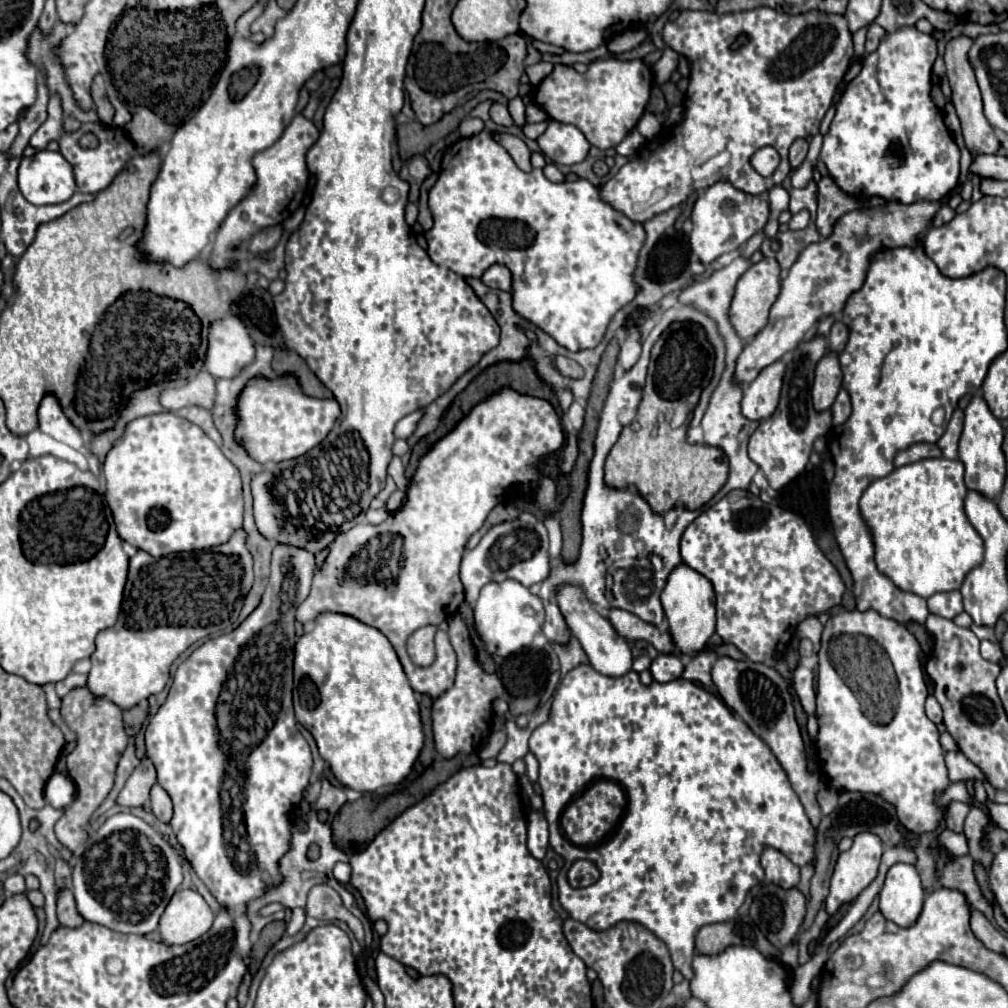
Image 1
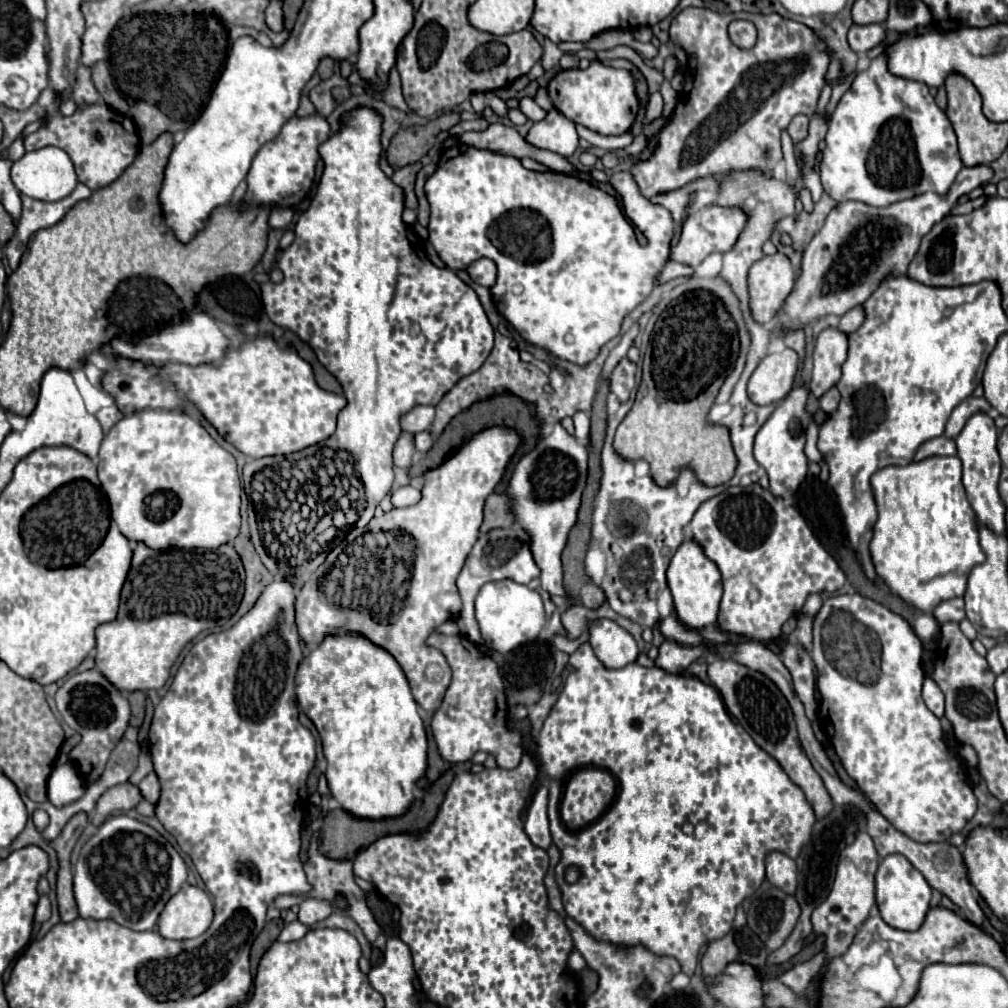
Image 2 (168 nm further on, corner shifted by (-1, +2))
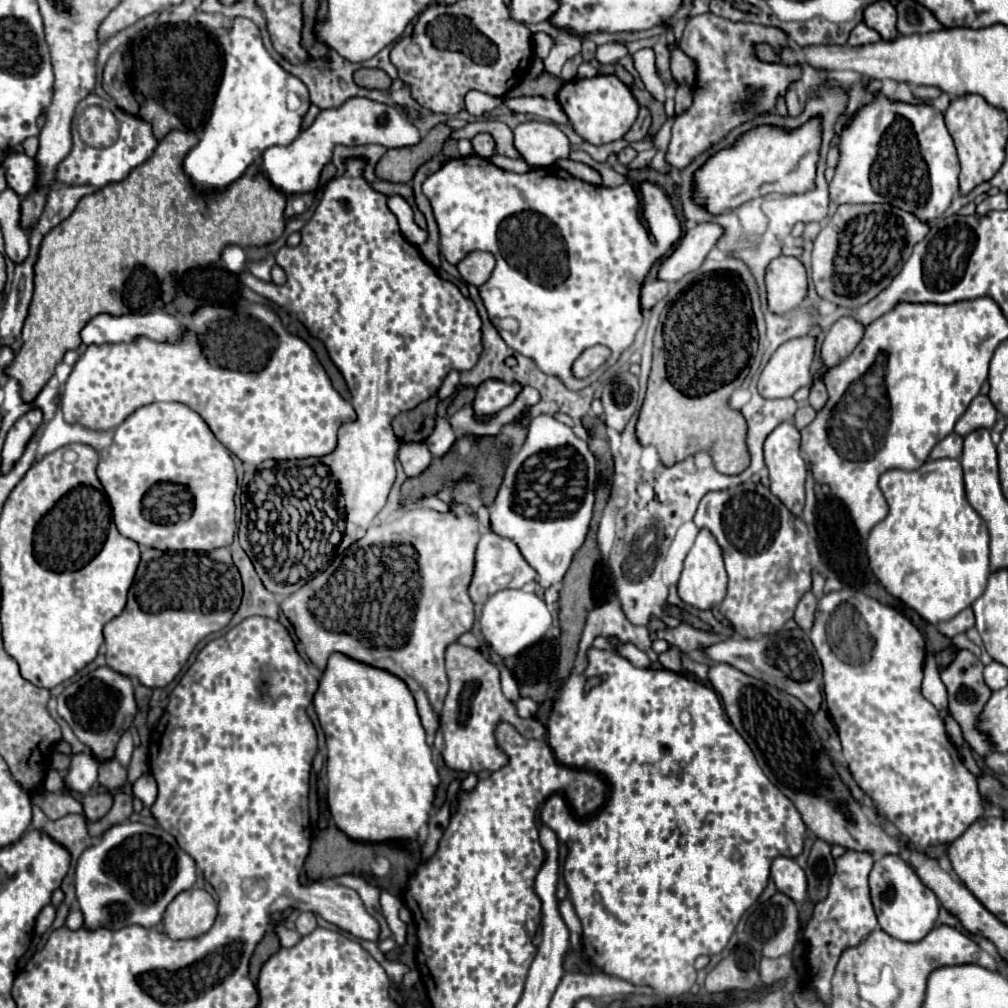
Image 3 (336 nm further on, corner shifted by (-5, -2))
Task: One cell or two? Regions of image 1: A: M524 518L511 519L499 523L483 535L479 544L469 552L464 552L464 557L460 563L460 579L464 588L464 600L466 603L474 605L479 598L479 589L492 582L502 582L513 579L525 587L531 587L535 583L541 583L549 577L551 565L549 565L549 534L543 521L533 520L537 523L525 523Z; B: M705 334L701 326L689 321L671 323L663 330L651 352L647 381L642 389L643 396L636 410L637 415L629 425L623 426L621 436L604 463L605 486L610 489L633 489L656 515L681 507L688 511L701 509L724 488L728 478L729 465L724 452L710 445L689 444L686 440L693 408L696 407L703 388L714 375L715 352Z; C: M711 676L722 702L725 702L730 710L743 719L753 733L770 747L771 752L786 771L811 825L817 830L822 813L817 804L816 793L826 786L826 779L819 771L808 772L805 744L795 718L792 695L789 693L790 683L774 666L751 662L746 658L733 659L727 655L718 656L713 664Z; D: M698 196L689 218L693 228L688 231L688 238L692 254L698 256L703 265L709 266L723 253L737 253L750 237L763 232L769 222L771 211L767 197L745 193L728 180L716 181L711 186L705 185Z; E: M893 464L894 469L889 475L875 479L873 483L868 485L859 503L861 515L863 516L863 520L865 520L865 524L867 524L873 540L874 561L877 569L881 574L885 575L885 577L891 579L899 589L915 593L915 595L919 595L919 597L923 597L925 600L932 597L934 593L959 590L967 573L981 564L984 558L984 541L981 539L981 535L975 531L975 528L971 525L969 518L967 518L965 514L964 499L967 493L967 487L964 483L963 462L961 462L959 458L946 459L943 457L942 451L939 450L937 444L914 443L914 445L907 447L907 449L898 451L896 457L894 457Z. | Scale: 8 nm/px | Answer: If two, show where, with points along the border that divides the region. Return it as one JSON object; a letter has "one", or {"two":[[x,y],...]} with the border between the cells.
{"A":"one","B":"one","C":"one","D":"one","E":{"two":[[941,456],[927,457],[894,468]]}}

